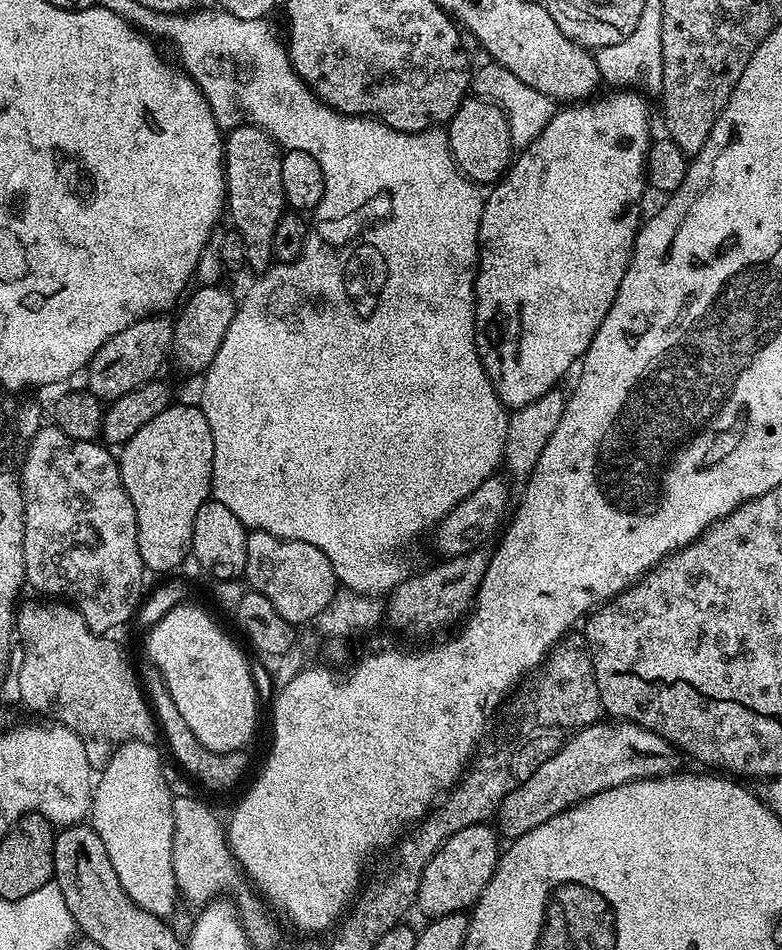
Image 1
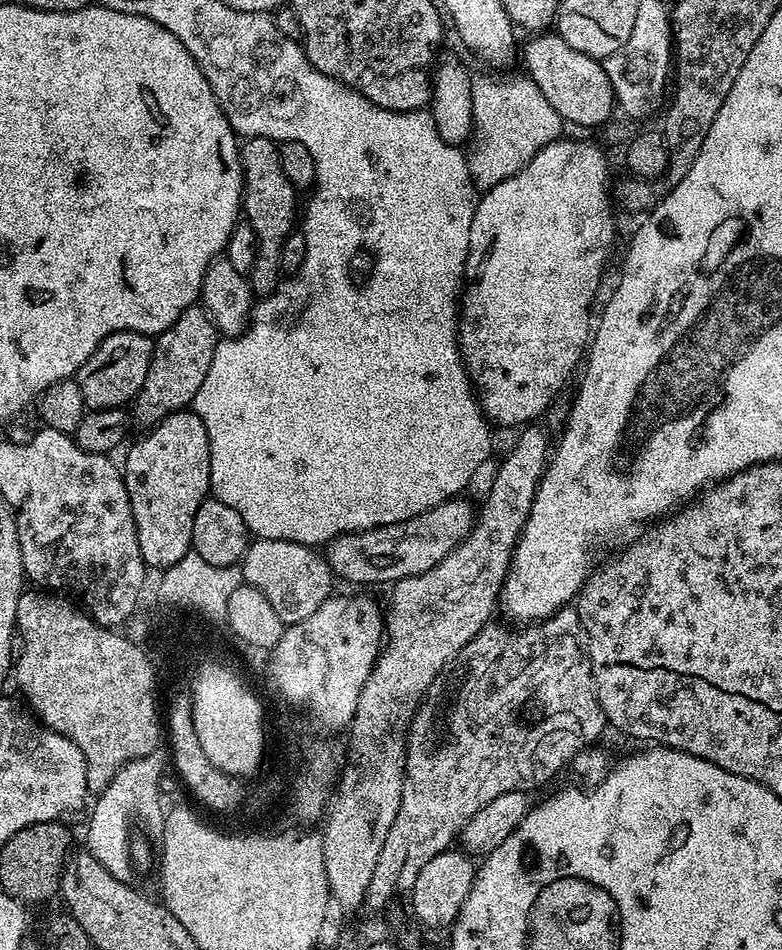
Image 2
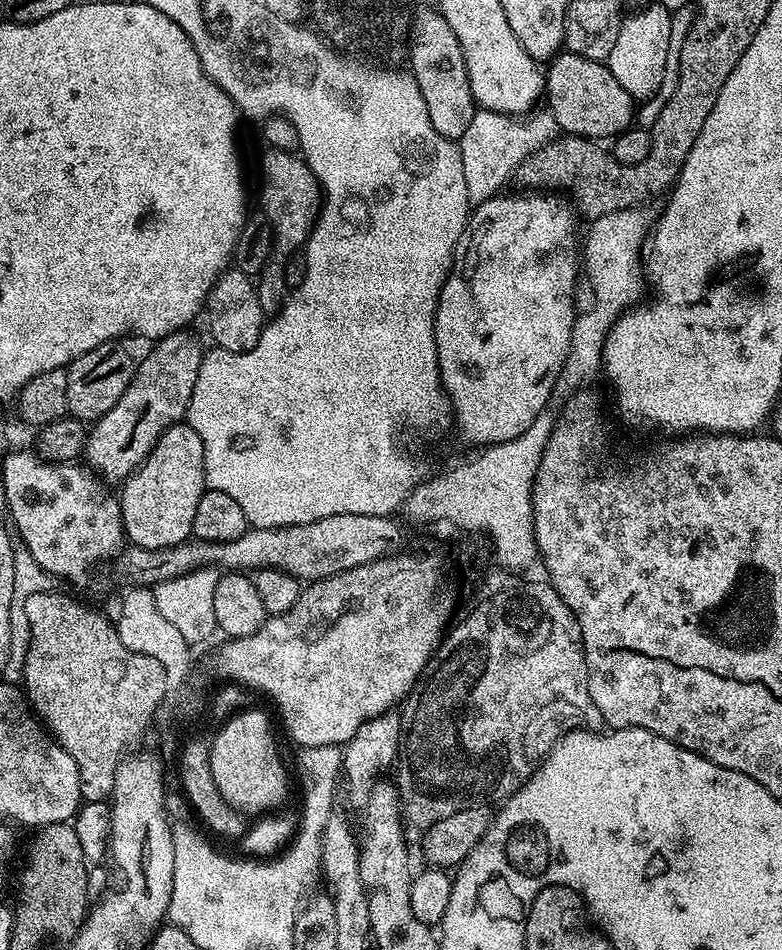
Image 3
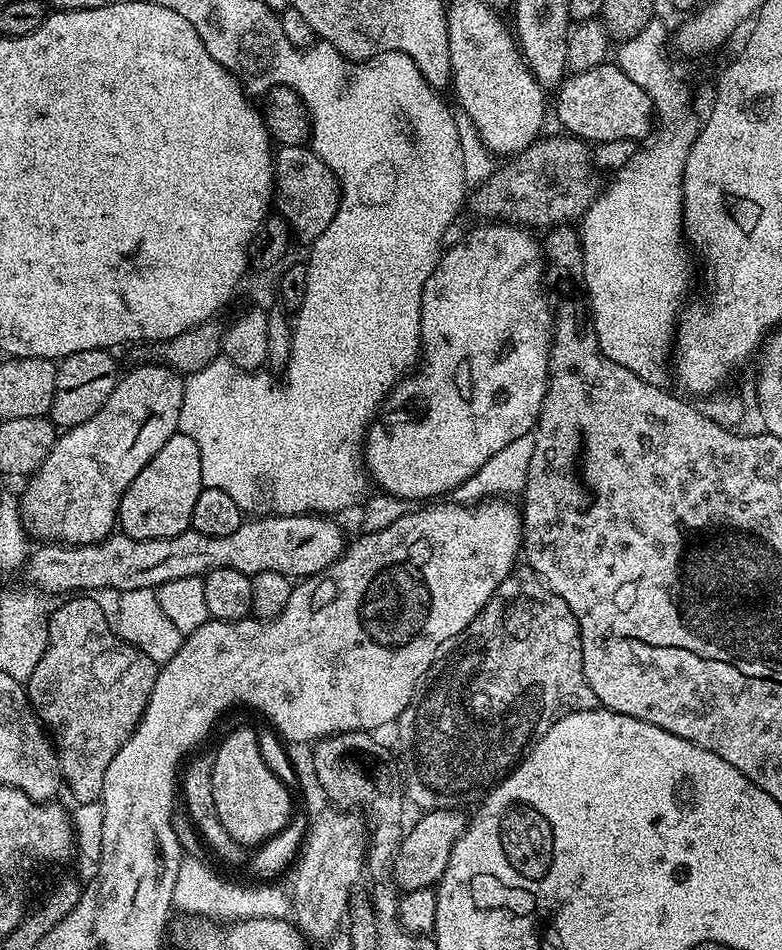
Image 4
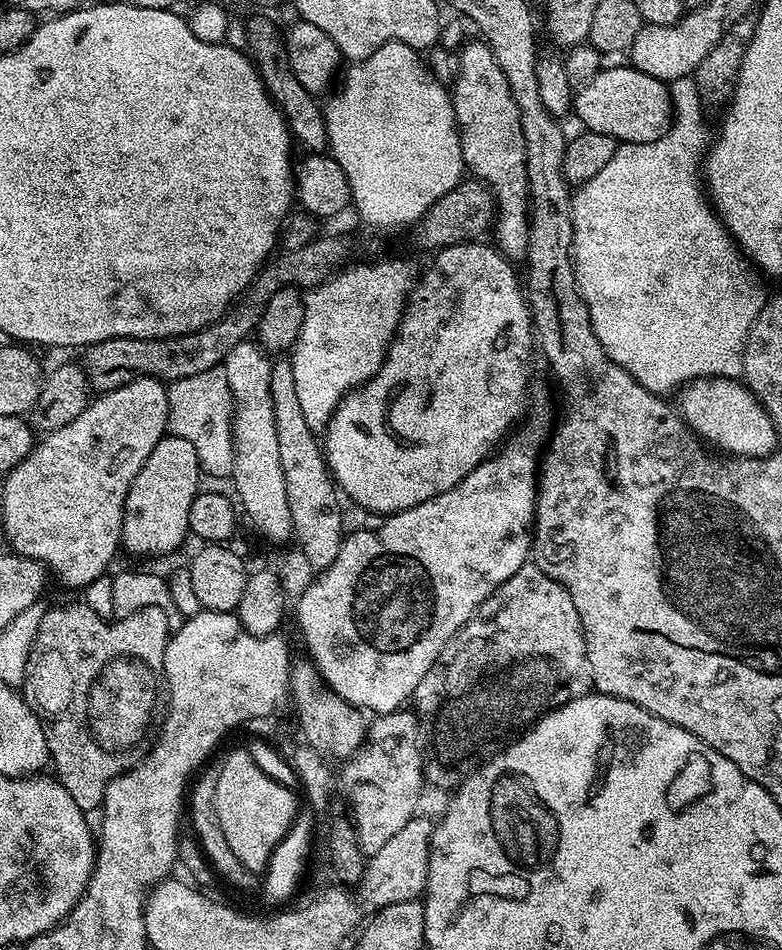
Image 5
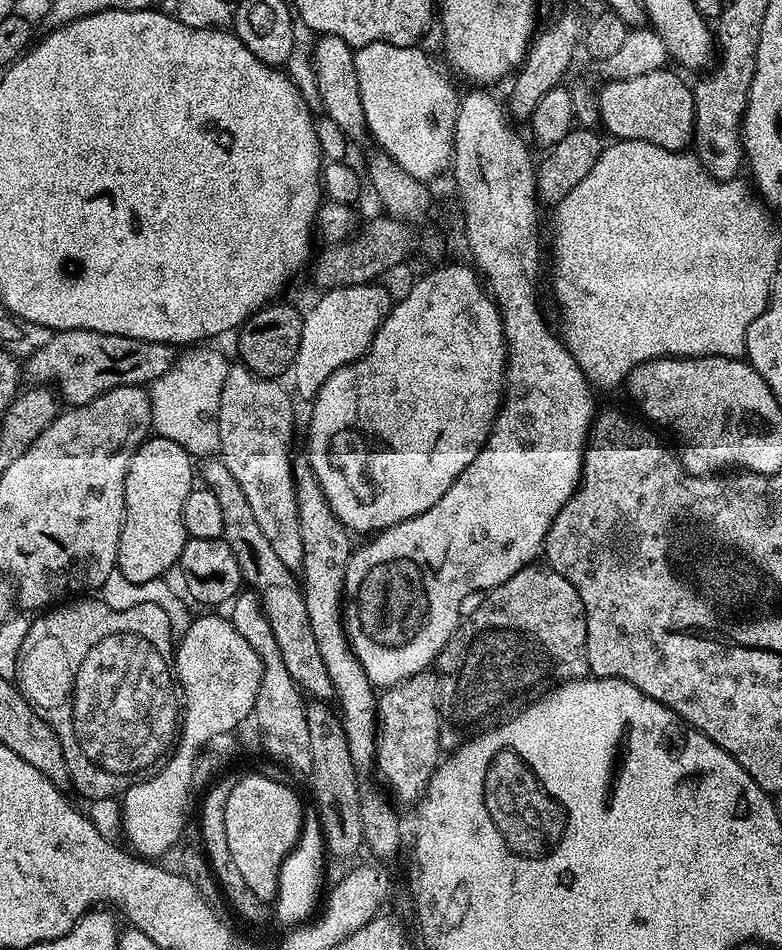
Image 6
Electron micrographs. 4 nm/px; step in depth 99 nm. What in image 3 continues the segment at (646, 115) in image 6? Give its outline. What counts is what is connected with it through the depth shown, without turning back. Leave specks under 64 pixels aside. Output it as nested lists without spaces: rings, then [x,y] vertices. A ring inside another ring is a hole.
[[[561,50],[547,61],[544,86],[547,111],[555,118],[561,133],[604,142],[607,136],[615,138],[633,127],[633,93],[627,92],[618,78],[614,78],[607,63]]]

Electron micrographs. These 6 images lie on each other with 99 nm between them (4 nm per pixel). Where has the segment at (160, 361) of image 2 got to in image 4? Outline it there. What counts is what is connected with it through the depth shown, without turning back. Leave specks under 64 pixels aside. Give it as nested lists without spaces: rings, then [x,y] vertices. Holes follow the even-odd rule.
[[[159,362],[147,363],[142,365],[141,368],[134,369],[133,372],[126,373],[125,376],[123,373],[122,378],[117,379],[114,394],[110,394],[110,398],[106,398],[102,410],[98,410],[98,414],[94,414],[94,418],[90,418],[90,422],[82,422],[82,426],[74,426],[67,429],[63,434],[57,435],[54,450],[50,450],[46,462],[42,462],[40,469],[27,477],[25,484],[28,485],[25,486],[24,493],[19,493],[18,499],[20,502],[20,517],[27,522],[26,528],[33,537],[41,536],[41,541],[44,542],[63,542],[65,545],[75,546],[77,544],[99,544],[107,536],[113,535],[120,515],[120,500],[126,494],[130,482],[134,482],[134,478],[138,478],[138,474],[146,466],[146,462],[150,462],[150,458],[154,458],[154,454],[158,454],[158,450],[162,450],[162,446],[166,446],[168,439],[176,435],[180,427],[185,377]]]

